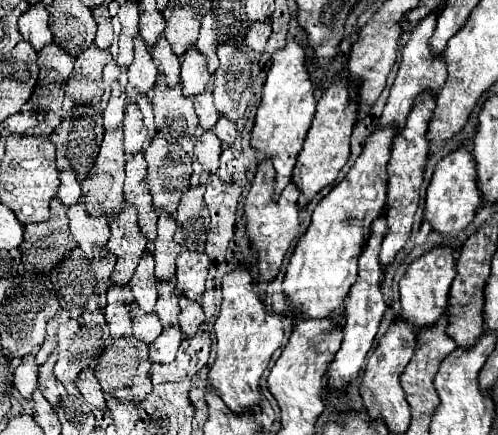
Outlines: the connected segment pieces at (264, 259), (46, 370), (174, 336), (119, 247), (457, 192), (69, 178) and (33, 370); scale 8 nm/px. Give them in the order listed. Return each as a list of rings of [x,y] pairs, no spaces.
[[[269,158],[259,162],[257,174],[253,178],[253,186],[245,198],[245,220],[247,220],[247,234],[249,240],[255,244],[259,252],[259,282],[267,282],[279,274],[279,268],[283,264],[283,258],[291,246],[291,242],[297,238],[301,220],[299,220],[299,190],[291,182],[279,196],[279,200],[273,200],[275,190],[275,168]]]
[[[57,352],[49,356],[49,360],[39,368],[39,388],[43,396],[49,400],[49,404],[55,408],[59,404],[59,390],[57,390],[57,380],[53,376],[53,366],[57,362]]]
[[[173,324],[173,328],[163,328],[161,336],[149,344],[149,360],[155,364],[171,364],[175,360],[177,348],[183,340],[183,334],[179,330],[177,324]]]
[[[123,204],[117,218],[109,220],[111,236],[107,250],[117,256],[113,274],[133,274],[141,256],[145,254],[145,236],[137,228],[137,210],[131,204]]]
[[[465,140],[453,154],[447,154],[437,162],[431,184],[425,198],[425,218],[431,222],[433,230],[457,236],[473,218],[481,206],[481,194],[477,188],[477,164],[469,150],[469,140]]]
[[[61,172],[61,184],[59,184],[57,198],[61,200],[61,204],[65,208],[77,204],[77,200],[81,198],[81,186],[79,186],[73,172]]]
[[[33,356],[21,358],[13,376],[15,376],[13,384],[19,390],[19,394],[25,396],[27,400],[31,400],[33,392],[37,390],[37,364],[33,362]]]

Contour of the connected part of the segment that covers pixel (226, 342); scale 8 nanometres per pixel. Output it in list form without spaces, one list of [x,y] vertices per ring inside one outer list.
[[[245,264],[235,266],[225,274],[221,292],[223,302],[215,322],[217,358],[209,370],[209,384],[233,412],[253,410],[253,406],[261,400],[259,378],[283,340],[281,314],[269,310],[259,298],[253,288],[253,276]]]

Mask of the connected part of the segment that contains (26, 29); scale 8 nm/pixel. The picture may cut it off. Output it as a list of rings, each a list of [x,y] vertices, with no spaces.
[[[41,4],[31,6],[25,14],[21,14],[19,18],[19,32],[23,34],[23,38],[37,50],[41,52],[43,46],[51,44],[51,30],[49,30],[49,14],[45,8],[41,8]]]

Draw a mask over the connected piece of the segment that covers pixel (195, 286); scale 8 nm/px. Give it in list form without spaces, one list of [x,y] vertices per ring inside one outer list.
[[[181,252],[177,256],[177,288],[187,300],[201,300],[205,292],[209,258],[203,252]]]

